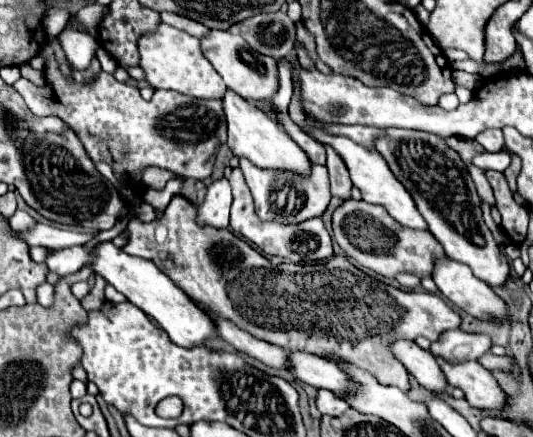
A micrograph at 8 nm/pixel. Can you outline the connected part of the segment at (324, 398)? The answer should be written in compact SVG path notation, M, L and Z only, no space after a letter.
M319 389L317 409L319 409L323 415L339 417L339 415L343 415L343 413L349 409L349 403L343 401L343 399L339 399L337 395L333 395L333 393L327 391L327 389Z

